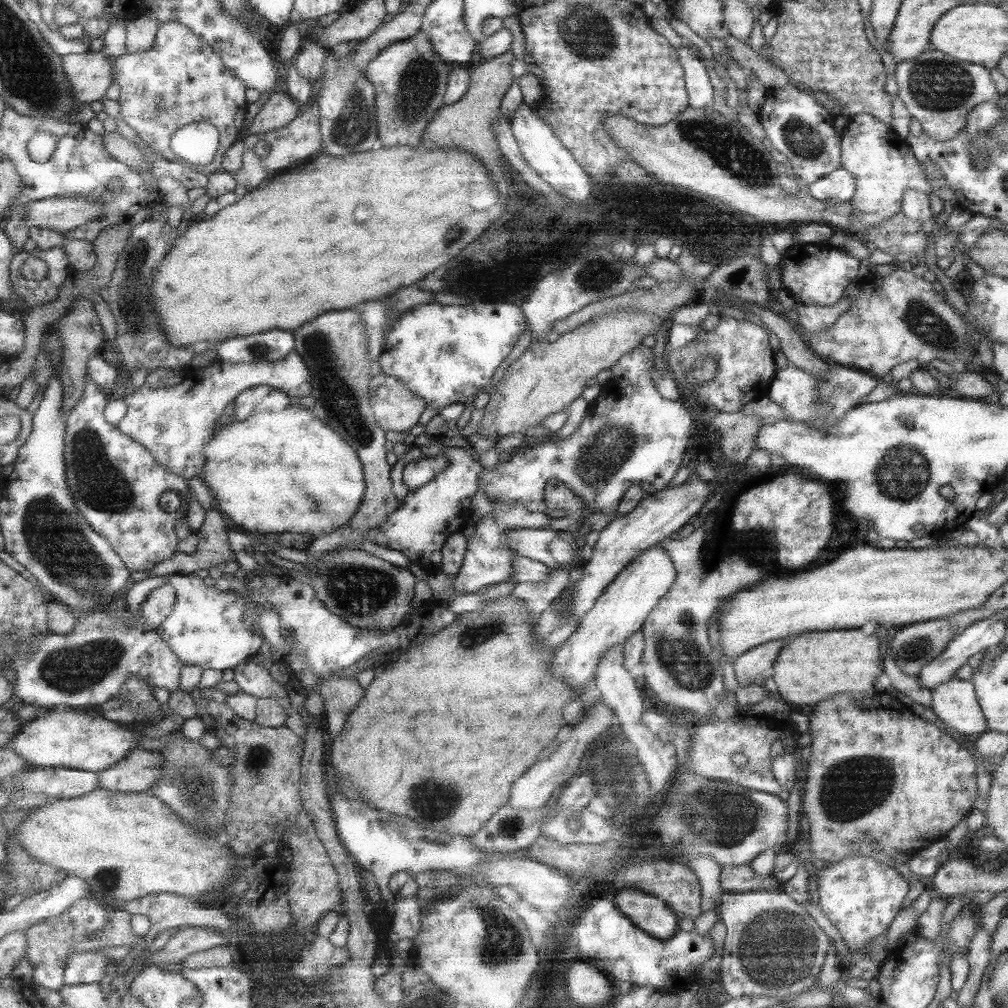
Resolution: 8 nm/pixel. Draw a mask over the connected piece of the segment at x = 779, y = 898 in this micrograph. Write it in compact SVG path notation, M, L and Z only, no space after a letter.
M751 890L749 892L724 892L715 907L717 920L724 924L725 936L720 950L720 992L728 998L738 996L791 997L805 992L815 984L825 960L829 938L817 923L781 890Z

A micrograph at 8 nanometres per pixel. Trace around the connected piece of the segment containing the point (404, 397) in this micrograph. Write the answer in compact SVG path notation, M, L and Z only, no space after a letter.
M382 372L370 380L370 403L375 420L388 434L408 432L427 410L427 401L394 376Z

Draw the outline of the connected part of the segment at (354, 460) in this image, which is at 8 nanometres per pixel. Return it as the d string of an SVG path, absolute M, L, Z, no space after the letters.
M289 405L287 408L276 413L271 413L270 411L260 412L241 422L238 420L229 424L223 422L219 430L216 431L216 434L207 441L206 457L206 465L199 477L211 490L212 496L217 500L221 512L229 516L232 522L241 526L250 535L269 534L269 532L279 532L281 534L283 532L290 532L293 535L307 534L309 539L314 539L331 534L339 530L342 526L346 526L354 518L358 508L362 506L364 496L366 496L366 472L364 471L364 464L359 458L358 450L350 441L345 440L341 434L335 432L335 429L331 428L325 420L321 420L314 415L313 411L303 409L299 405Z

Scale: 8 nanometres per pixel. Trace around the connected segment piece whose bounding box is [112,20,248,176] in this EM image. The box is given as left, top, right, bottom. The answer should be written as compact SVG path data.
M177 20L160 24L156 41L147 52L125 53L113 60L114 82L120 85L120 116L128 126L133 128L142 142L153 151L160 152L167 160L184 163L170 147L174 132L192 122L209 121L220 130L220 147L216 158L202 171L211 176L221 170L226 152L237 143L247 116L245 92L248 86L235 73L223 64L222 56L214 51L201 36L197 36L188 26Z

